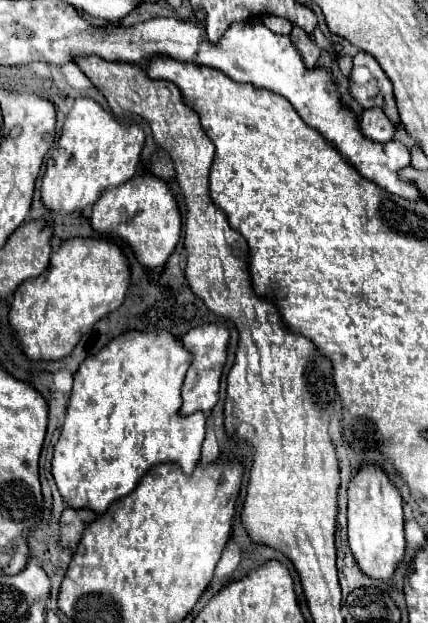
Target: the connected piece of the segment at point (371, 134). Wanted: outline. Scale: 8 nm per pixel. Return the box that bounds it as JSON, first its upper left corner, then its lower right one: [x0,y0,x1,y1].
[359,110,393,142]

